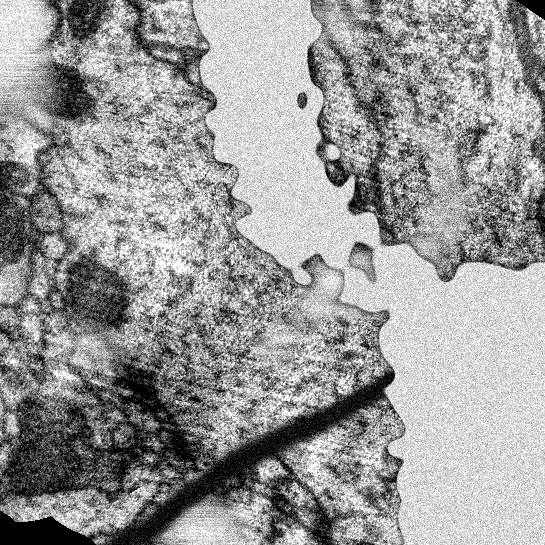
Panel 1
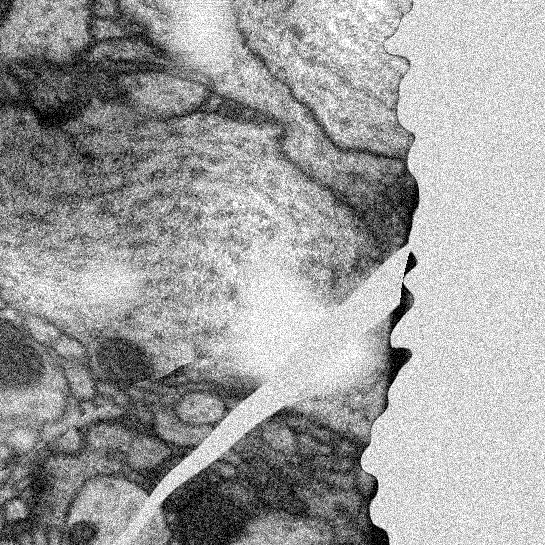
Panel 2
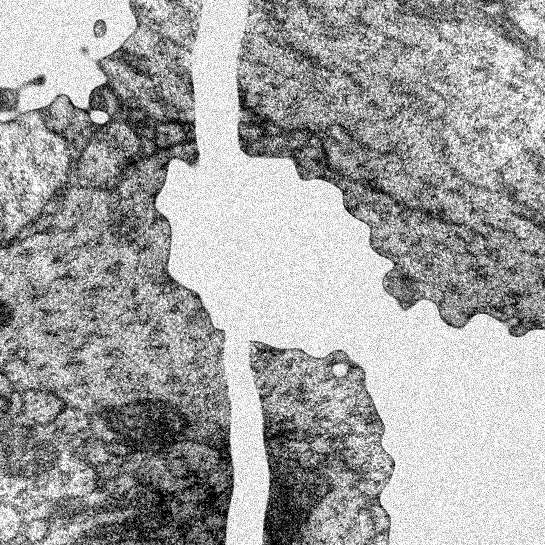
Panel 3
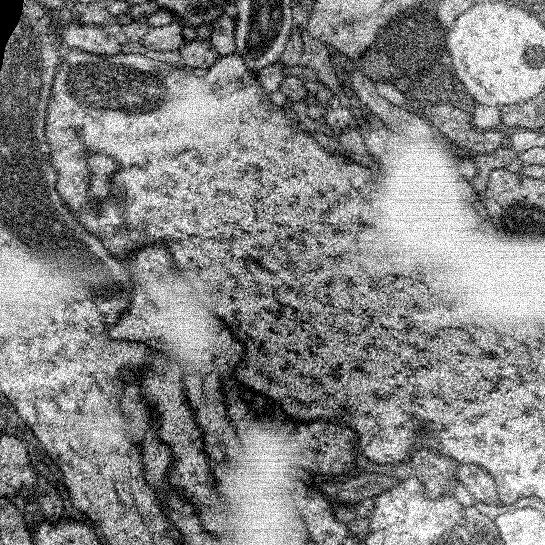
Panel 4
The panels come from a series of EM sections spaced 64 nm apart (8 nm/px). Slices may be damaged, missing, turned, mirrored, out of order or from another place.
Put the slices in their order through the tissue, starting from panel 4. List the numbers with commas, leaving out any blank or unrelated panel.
4, 2, 1, 3

